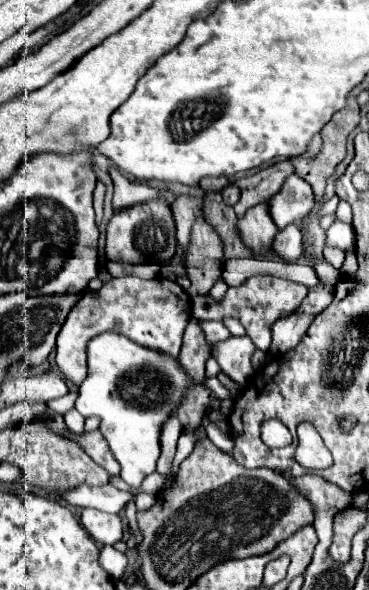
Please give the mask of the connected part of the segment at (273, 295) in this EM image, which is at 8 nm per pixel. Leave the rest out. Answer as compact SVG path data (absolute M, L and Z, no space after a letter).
M256 275L248 278L240 286L228 288L222 300L212 298L210 294L192 296L192 316L196 320L222 320L224 316L238 318L246 330L246 336L254 342L254 346L266 352L270 346L270 338L272 338L272 330L270 330L272 324L280 316L292 314L300 306L300 302L306 298L306 292L308 288L304 284L284 280L284 278L272 278L270 275Z

